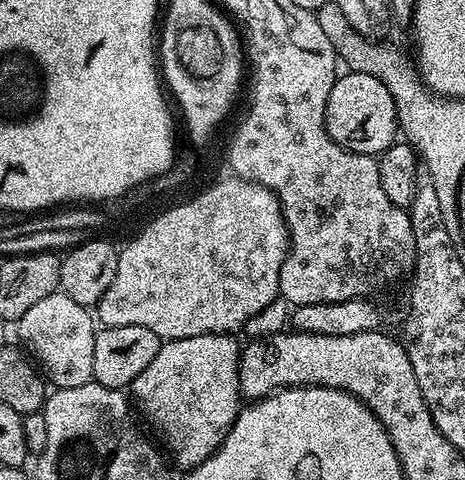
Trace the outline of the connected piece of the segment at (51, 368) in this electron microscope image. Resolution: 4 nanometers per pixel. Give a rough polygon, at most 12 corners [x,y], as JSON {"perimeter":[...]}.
{"perimeter":[[57,293],[22,313],[19,342],[56,387],[92,379],[98,327]]}

